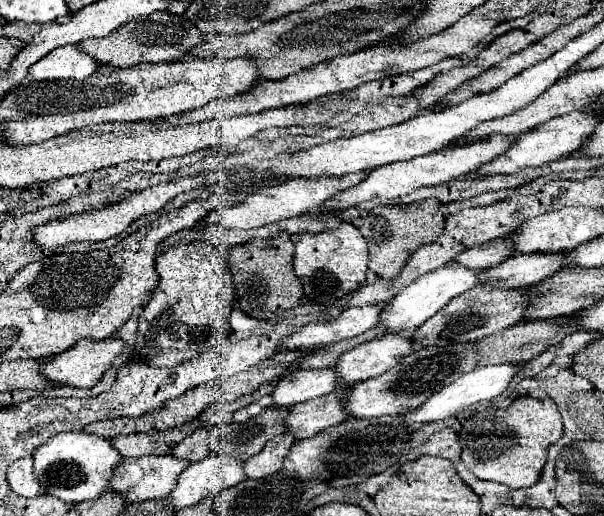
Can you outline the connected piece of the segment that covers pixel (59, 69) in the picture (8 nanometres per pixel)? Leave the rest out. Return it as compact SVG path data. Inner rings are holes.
M79 44L61 46L43 56L29 68L35 80L85 80L97 72L101 64L83 52Z

